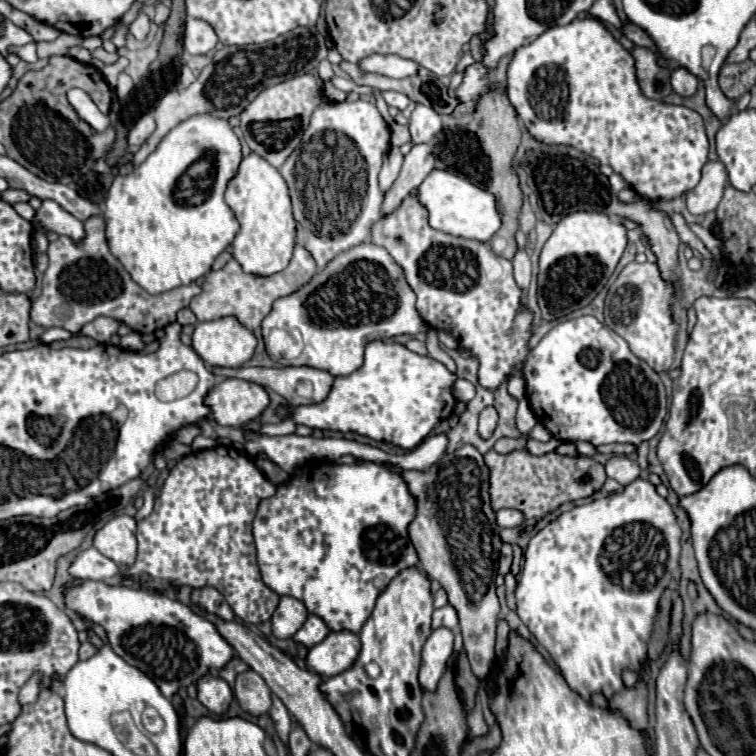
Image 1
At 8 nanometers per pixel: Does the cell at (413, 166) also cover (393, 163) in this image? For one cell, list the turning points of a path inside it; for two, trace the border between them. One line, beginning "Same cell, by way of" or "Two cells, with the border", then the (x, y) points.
Two cells, with the border (384, 193), (386, 193), (392, 187), (392, 184), (396, 181), (396, 178), (399, 176), (400, 170), (402, 169), (404, 155)

